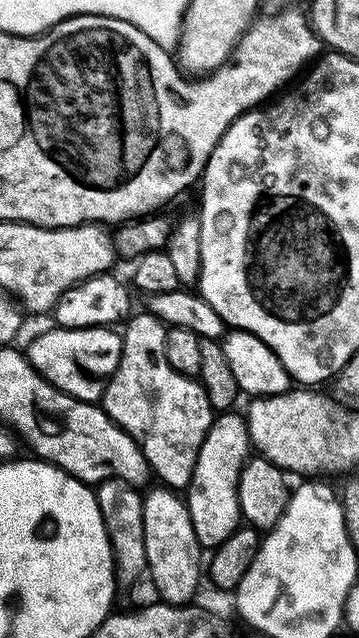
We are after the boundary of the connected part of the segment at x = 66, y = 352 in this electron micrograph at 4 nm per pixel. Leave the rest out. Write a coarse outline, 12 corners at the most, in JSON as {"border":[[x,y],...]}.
{"border":[[51,326],[26,347],[57,390],[95,404],[122,354],[111,328]]}

